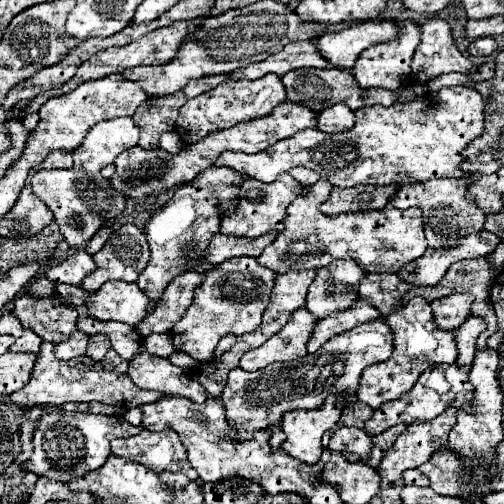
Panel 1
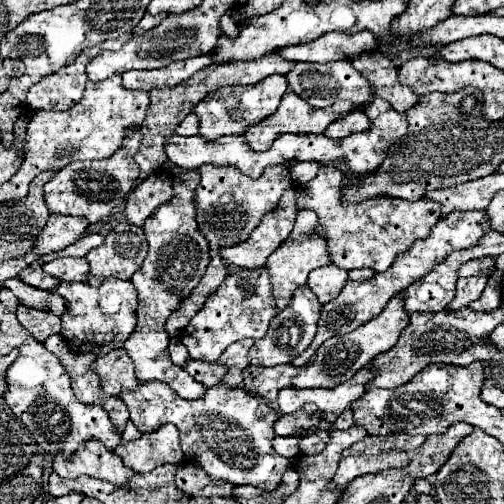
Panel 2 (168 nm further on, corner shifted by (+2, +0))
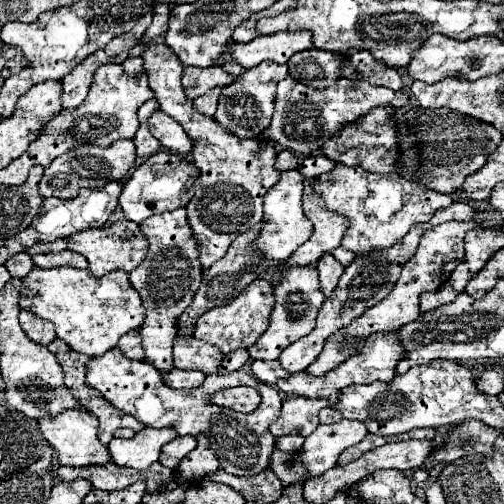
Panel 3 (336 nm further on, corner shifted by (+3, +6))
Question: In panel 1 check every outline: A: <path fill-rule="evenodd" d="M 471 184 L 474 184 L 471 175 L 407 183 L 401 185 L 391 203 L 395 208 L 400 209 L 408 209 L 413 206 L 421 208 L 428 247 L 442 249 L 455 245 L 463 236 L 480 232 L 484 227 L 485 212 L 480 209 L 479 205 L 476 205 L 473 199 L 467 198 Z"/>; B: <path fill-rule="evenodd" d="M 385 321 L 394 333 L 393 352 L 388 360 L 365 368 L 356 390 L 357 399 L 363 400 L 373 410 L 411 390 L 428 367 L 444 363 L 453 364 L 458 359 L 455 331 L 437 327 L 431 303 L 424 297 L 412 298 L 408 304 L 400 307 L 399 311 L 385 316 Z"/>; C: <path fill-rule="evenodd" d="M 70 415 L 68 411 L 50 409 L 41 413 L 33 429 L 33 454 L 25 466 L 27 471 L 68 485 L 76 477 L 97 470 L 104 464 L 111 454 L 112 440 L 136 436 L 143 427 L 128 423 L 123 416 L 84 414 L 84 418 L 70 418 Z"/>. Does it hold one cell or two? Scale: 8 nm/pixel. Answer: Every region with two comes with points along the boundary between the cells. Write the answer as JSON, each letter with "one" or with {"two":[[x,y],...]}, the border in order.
{"A":"one","B":"one","C":"one"}

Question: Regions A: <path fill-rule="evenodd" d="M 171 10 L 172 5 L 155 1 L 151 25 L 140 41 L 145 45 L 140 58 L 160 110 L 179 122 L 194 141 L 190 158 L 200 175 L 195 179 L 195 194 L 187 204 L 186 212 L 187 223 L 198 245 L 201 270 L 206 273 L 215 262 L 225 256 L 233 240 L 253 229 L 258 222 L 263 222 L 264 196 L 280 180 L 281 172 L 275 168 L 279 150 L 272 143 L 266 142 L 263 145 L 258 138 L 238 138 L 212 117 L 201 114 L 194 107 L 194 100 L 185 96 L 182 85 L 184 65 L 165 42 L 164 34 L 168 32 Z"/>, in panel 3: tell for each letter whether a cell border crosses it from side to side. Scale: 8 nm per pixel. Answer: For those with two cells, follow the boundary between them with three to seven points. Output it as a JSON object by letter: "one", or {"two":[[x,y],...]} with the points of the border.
{"A":"one"}

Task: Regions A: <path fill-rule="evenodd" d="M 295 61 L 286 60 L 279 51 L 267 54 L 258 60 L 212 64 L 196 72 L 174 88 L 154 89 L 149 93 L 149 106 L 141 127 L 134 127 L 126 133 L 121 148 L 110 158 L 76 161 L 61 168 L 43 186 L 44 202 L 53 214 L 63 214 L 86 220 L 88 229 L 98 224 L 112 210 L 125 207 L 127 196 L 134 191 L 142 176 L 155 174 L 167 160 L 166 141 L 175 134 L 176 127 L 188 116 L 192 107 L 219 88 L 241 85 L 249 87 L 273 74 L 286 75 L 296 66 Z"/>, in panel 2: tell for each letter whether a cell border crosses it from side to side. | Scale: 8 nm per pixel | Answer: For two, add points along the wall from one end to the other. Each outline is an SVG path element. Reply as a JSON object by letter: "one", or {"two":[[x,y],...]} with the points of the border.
{"A":{"two":[[141,127],[142,136],[133,159],[142,175]]}}

